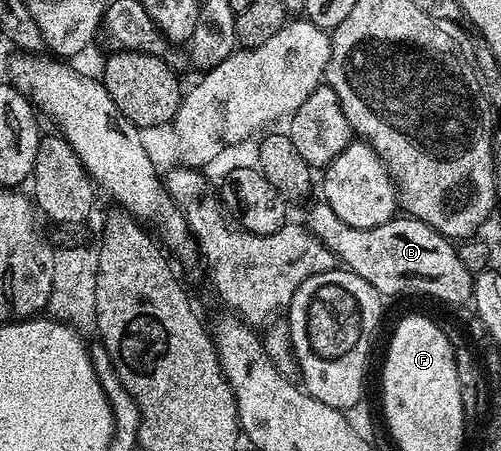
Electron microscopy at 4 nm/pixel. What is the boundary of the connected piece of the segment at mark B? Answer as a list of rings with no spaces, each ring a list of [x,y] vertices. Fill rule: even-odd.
[[[323,200],[310,208],[303,219],[304,225],[324,246],[335,252],[338,263],[353,274],[363,276],[367,284],[377,289],[378,294],[426,294],[429,298],[438,298],[441,302],[450,302],[457,306],[460,302],[468,303],[473,297],[474,275],[459,260],[457,246],[450,239],[443,237],[435,228],[431,228],[423,220],[408,216],[395,216],[387,224],[379,224],[379,228],[351,228],[351,224],[343,224],[335,212]]]

